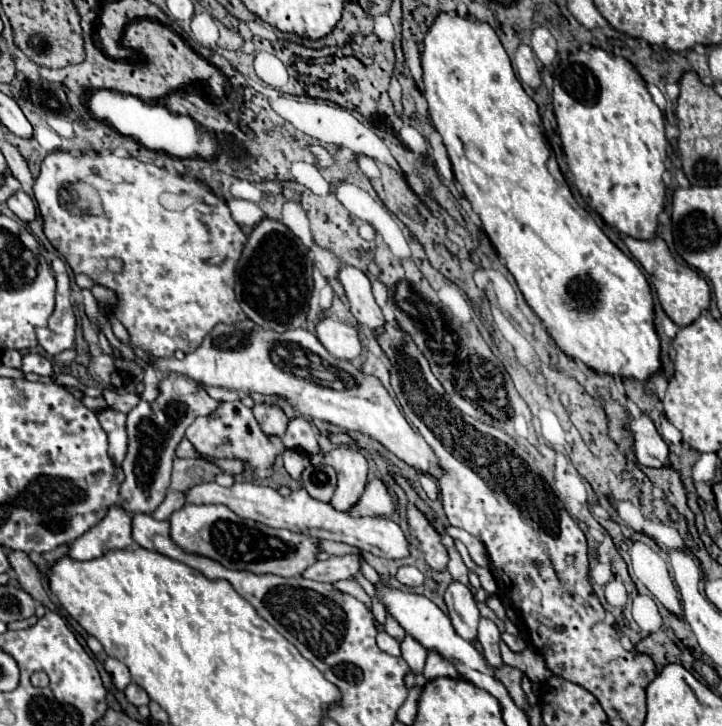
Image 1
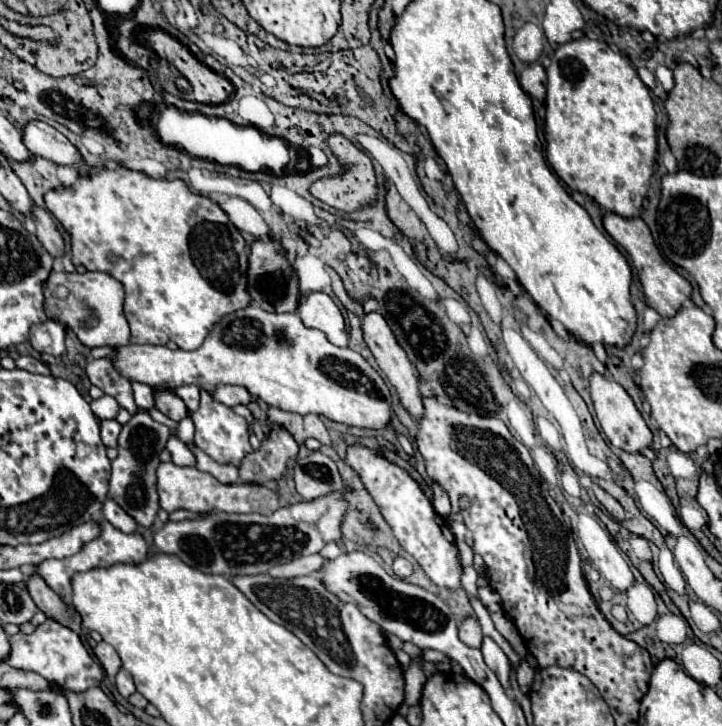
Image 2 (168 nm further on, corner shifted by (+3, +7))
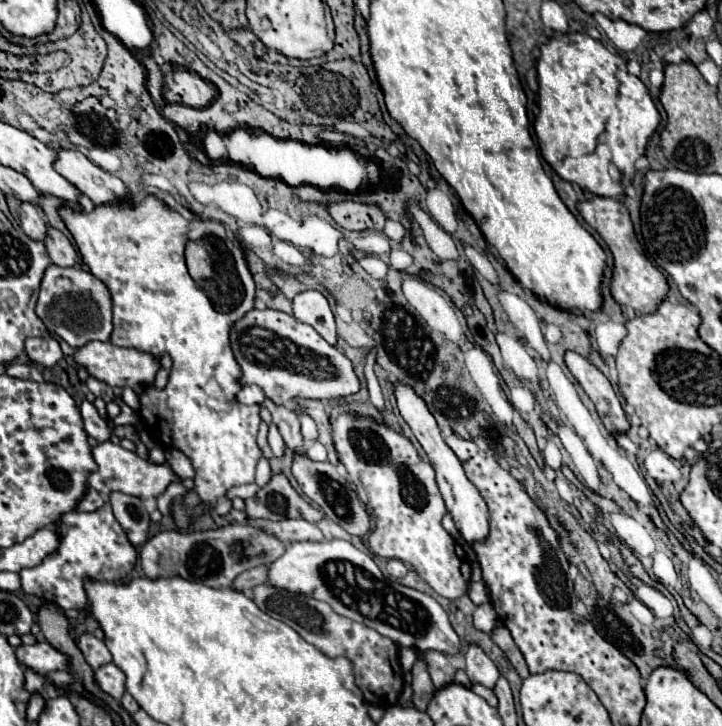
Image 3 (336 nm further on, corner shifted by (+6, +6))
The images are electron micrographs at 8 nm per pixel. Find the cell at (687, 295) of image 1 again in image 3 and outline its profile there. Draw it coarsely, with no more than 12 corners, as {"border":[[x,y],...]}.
{"border":[[612,197],[578,211],[614,257],[616,303],[654,313],[666,277],[646,257],[628,209]]}

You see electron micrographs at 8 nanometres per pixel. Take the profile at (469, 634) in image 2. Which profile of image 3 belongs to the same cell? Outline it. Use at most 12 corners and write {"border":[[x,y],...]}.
{"border":[[478,645],[464,653],[470,681],[494,689],[500,673]]}

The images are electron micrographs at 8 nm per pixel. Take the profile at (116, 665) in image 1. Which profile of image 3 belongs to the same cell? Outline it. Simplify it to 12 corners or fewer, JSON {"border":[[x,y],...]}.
{"border":[[92,633],[80,635],[78,643],[92,669],[112,663],[104,641]]}

